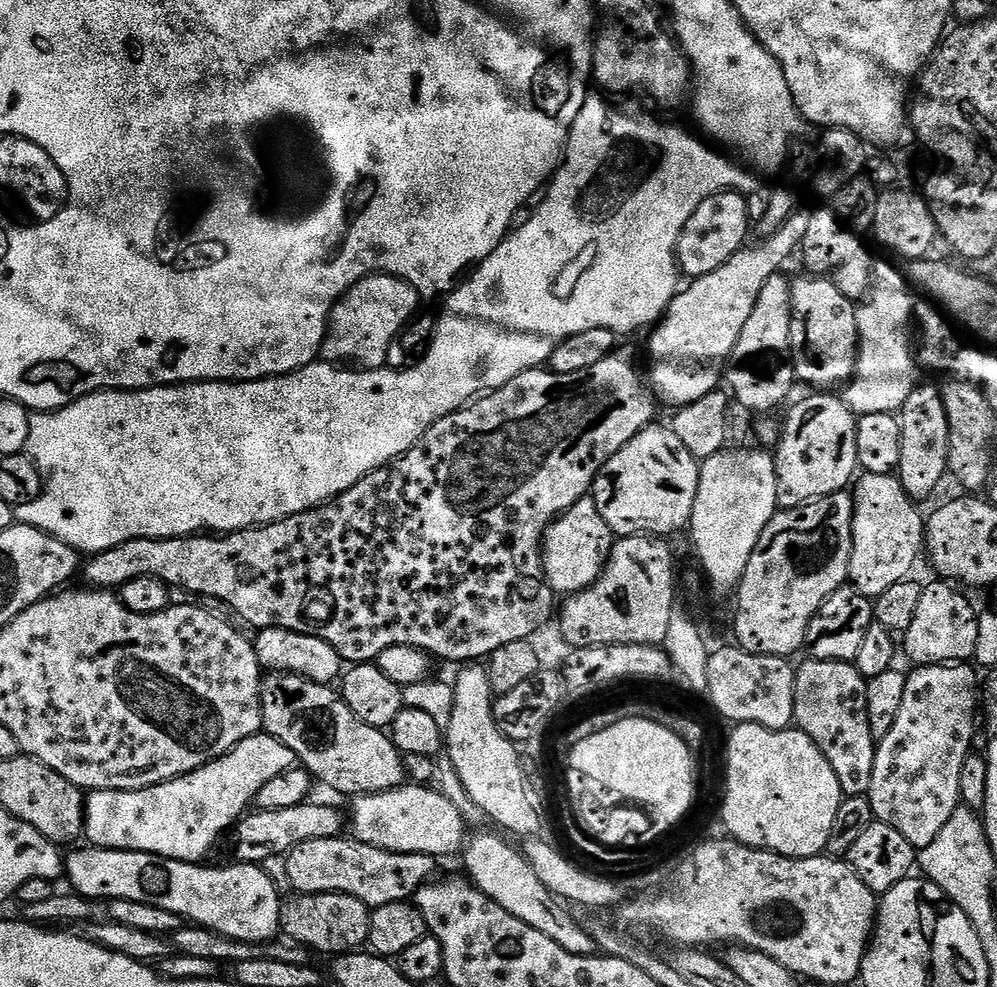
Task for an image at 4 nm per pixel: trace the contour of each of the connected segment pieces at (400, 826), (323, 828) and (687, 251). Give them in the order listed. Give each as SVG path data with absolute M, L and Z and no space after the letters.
M411 782L399 788L391 788L389 792L370 792L363 796L355 797L351 801L352 816L350 812L350 832L355 839L375 848L387 852L417 852L433 858L452 856L461 851L466 844L464 836L464 816L460 808L448 796L435 792L435 787L421 786Z
M305 802L298 806L290 806L282 810L256 810L245 815L235 825L236 856L241 864L263 865L266 858L284 856L294 846L302 842L314 842L314 838L334 838L341 835L346 828L346 816L328 804L312 804Z
M719 192L706 198L706 202L702 202L702 206L690 214L690 222L686 222L678 238L676 262L679 271L685 277L695 278L718 270L729 262L734 253L745 247L747 240L744 239L747 236L750 236L750 221L745 193Z

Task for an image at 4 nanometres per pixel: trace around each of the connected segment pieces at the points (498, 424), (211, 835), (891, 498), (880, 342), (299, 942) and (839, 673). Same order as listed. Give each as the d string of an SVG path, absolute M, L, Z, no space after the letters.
M617 350L611 356L602 358L602 362L598 362L594 366L590 366L590 370L578 370L574 374L558 374L549 370L547 367L541 366L539 368L532 368L529 372L518 374L518 378L510 378L510 382L506 382L506 386L502 386L498 390L489 392L469 403L467 406L459 408L457 412L446 414L446 418L442 418L438 422L434 422L434 426L430 426L430 430L426 430L426 434L422 434L422 438L418 438L418 442L410 450L406 450L406 454L402 454L396 460L391 460L384 468L374 470L368 476L364 476L356 483L353 488L346 490L341 496L336 499L327 501L320 505L319 508L311 508L309 512L299 512L293 516L288 516L285 520L277 520L274 524L261 524L255 528L242 528L238 532L230 532L227 534L197 534L194 536L175 536L172 540L151 540L150 538L138 538L137 540L127 540L122 542L122 546L114 546L105 552L98 552L87 557L86 563L82 568L83 583L91 586L96 590L119 590L126 582L130 582L130 578L146 578L153 576L161 580L163 584L167 584L173 590L185 588L188 592L193 592L196 596L213 596L216 600L221 600L228 608L233 608L246 623L252 627L252 630L259 630L261 628L285 628L286 630L294 630L302 634L314 634L318 638L322 638L326 642L330 642L330 646L334 646L334 650L338 650L341 661L347 662L349 665L353 664L367 664L375 662L382 654L382 650L390 650L390 646L410 646L416 648L420 652L427 652L429 657L440 660L464 660L460 662L480 662L483 661L491 652L498 650L498 646L507 646L509 642L518 642L519 640L532 640L535 637L535 632L547 622L548 619L553 619L554 604L552 608L552 599L554 593L548 584L547 578L544 576L544 557L542 555L542 545L544 542L544 531L554 523L554 521L563 514L566 510L570 510L570 506L574 506L574 502L585 499L592 491L592 484L596 480L596 476L602 470L602 466L606 466L606 462L610 462L610 458L614 458L614 454L618 454L618 450L622 450L622 446L626 446L626 442L630 442L630 438L634 438L642 429L649 427L653 423L652 415L655 414L657 405L654 403L654 397L646 387L645 377L636 369L636 364L632 361L632 356L623 350Z
M257 734L235 744L225 756L173 780L142 790L88 792L84 832L97 848L149 852L171 860L200 862L215 846L216 839L253 807L258 790L296 763L295 754L282 741Z
M864 474L855 481L852 492L852 557L848 563L848 578L851 587L863 596L875 598L886 594L890 586L909 579L913 575L912 567L916 564L916 555L925 547L925 517L920 517L917 505L902 490L895 475Z
M880 290L877 293L877 296L869 295L856 309L859 340L856 370L842 388L846 406L857 417L899 413L918 383L914 348L908 345L908 323L911 325L914 320L914 300L904 290Z
M327 892L326 894L292 894L281 903L278 913L278 928L285 932L287 939L297 946L303 946L313 953L325 952L328 958L335 958L341 952L355 952L363 949L370 934L370 918L372 913L361 900L350 894Z
M805 659L804 665L796 668L794 682L794 714L795 727L805 732L826 754L826 758L834 766L834 774L838 774L838 782L845 796L867 796L870 782L874 774L874 758L876 757L877 740L872 737L868 711L866 710L866 690L868 681L856 669L855 663L846 660L813 660Z

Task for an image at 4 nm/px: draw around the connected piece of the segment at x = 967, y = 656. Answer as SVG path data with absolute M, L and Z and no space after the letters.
M948 582L927 584L922 587L922 599L914 613L914 622L906 630L902 641L902 652L909 656L916 666L925 664L955 664L968 662L975 657L978 646L978 626L980 616L972 609L972 604L960 592L955 592Z

